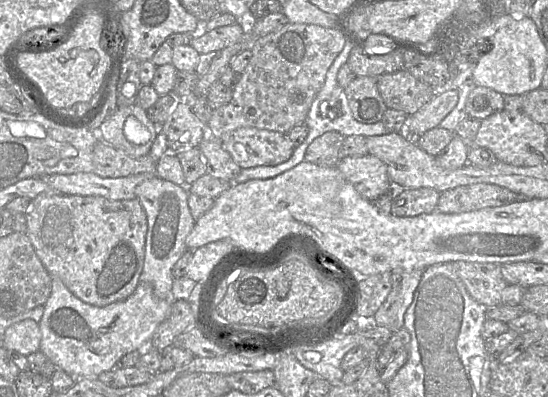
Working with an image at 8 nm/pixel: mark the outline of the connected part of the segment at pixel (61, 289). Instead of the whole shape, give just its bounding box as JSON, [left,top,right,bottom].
[38,276,172,378]

